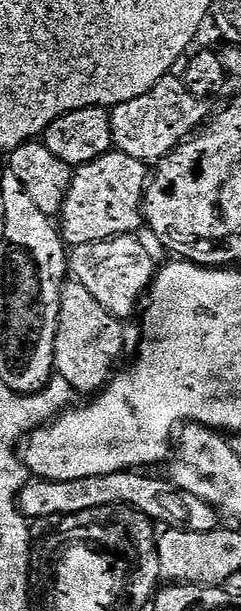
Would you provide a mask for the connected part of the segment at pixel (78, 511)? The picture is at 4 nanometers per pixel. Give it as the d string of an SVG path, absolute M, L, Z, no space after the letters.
M127 470L66 482L34 480L20 492L17 509L21 516L29 521L41 521L54 517L80 516L90 509L104 506L124 505L144 514L153 523L162 523L162 526L177 526L192 532L211 532L216 528L220 516L209 504L187 492L168 486L165 488L160 481L149 480L142 475L146 474Z

